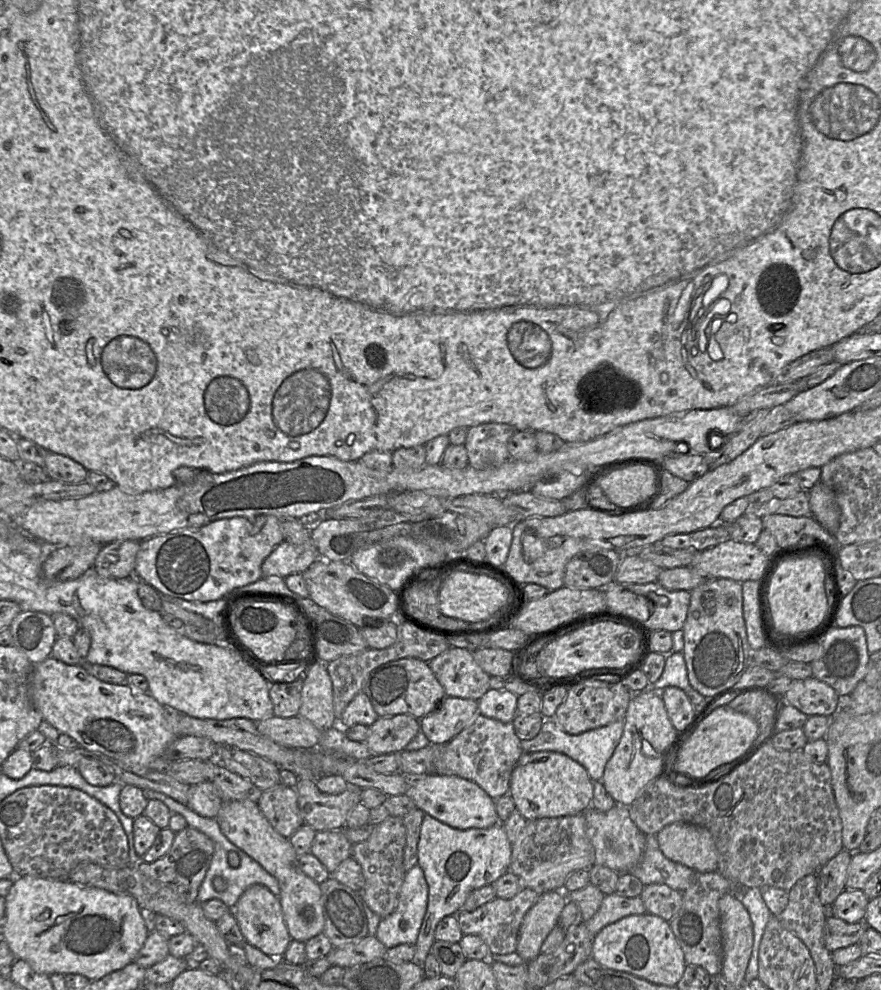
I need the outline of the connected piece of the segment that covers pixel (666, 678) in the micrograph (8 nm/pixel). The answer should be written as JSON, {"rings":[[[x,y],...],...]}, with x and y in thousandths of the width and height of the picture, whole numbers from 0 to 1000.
{"rings":[[[762,659],[756,662],[754,677],[743,690],[736,690],[731,698],[740,698],[747,702],[753,701],[756,694],[770,694],[778,700],[787,695],[781,686],[780,673],[775,659]]]}

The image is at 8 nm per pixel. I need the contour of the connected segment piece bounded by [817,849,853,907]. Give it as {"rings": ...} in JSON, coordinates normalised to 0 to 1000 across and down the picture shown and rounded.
{"rings":[[[957,858],[927,881],[928,903],[935,915],[943,916],[952,903],[959,899],[967,863]]]}

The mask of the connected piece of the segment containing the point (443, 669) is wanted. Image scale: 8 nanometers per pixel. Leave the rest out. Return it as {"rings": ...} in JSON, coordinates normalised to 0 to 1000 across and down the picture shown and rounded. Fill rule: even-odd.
{"rings":[[[511,654],[486,669],[506,703],[543,708],[556,696],[554,682],[538,667],[537,659]]]}

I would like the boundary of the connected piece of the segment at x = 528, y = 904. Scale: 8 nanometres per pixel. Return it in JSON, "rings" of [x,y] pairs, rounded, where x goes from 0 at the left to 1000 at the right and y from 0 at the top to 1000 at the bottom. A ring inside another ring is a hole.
{"rings":[[[593,897],[582,907],[562,906],[539,919],[522,919],[519,922],[520,934],[526,944],[537,943],[548,948],[557,964],[579,964],[586,961],[588,944],[597,921],[608,912],[613,903],[602,897]]]}

